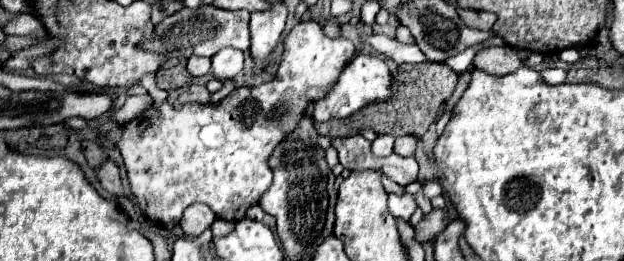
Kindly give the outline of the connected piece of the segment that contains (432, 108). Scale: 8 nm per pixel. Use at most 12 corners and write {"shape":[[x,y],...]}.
{"shape":[[402,63],[392,97],[346,119],[320,135],[422,137],[458,75],[444,63]]}

